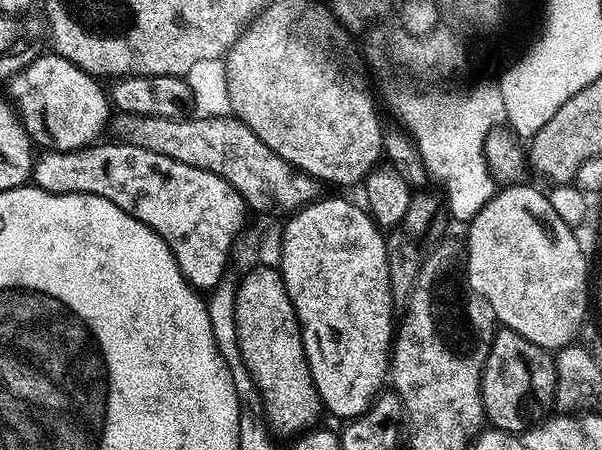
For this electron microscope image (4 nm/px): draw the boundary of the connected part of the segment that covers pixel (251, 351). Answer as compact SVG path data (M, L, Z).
M261 264L255 265L255 270L250 271L239 281L236 286L236 336L239 337L240 352L243 353L244 364L251 372L252 378L262 394L262 405L267 419L270 418L278 426L286 430L310 428L315 425L314 417L320 411L318 389L312 380L310 365L304 352L302 329L298 323L296 312L292 308L292 300L288 296L288 288L282 279L281 269Z

